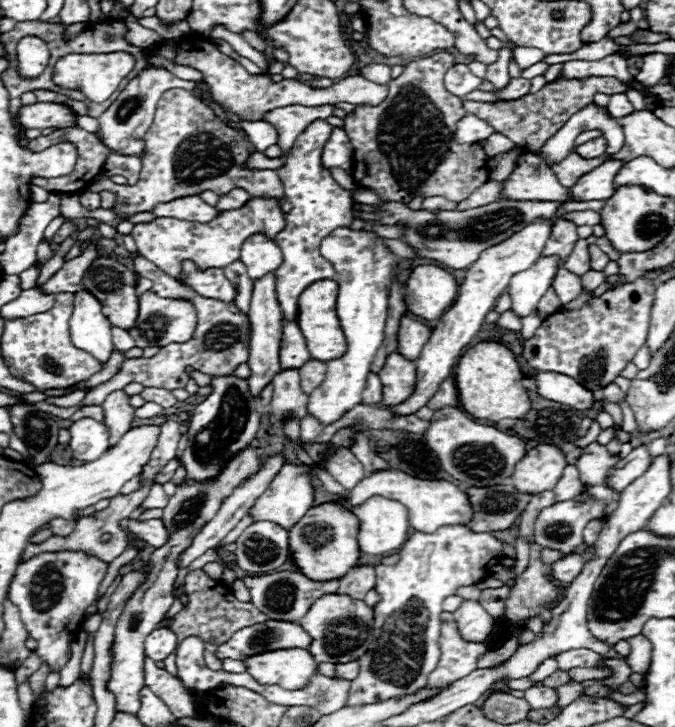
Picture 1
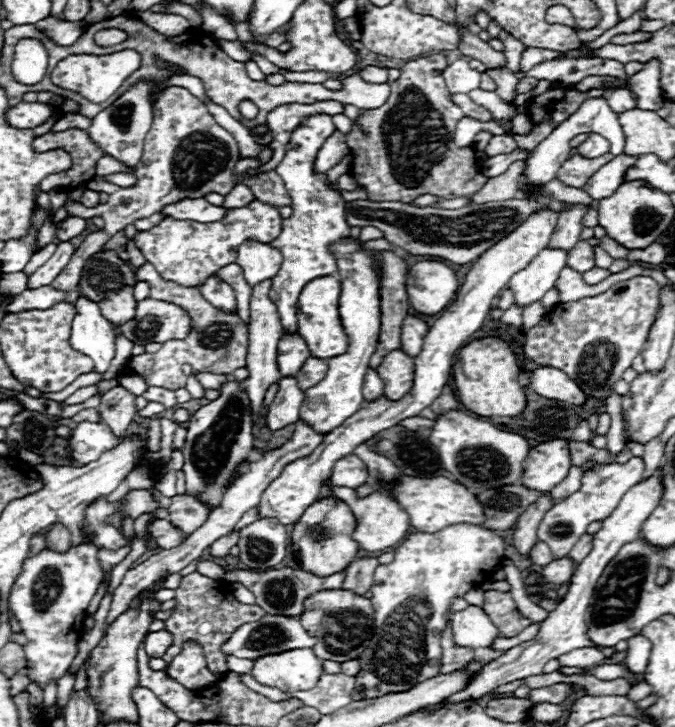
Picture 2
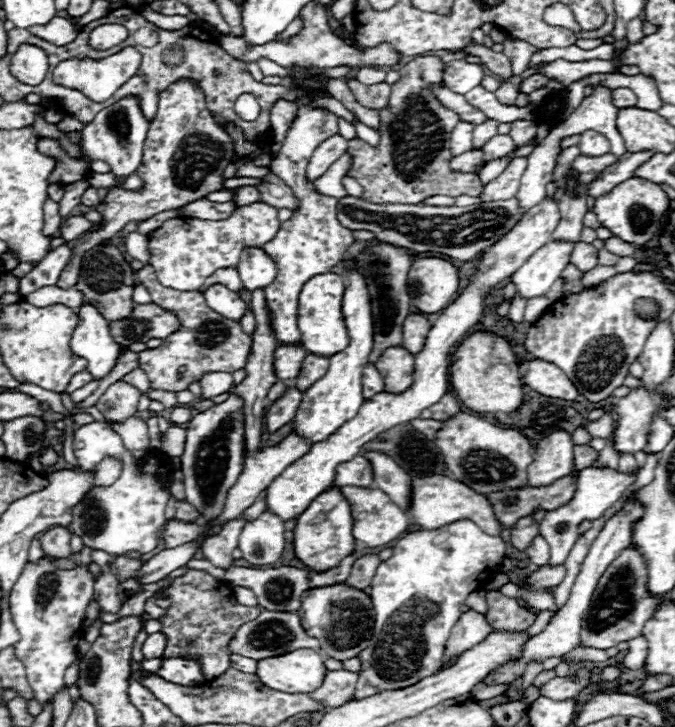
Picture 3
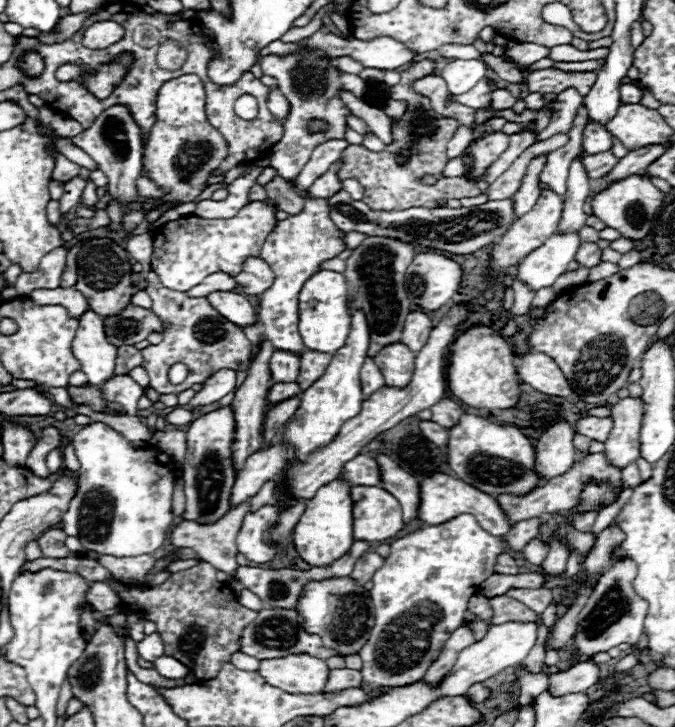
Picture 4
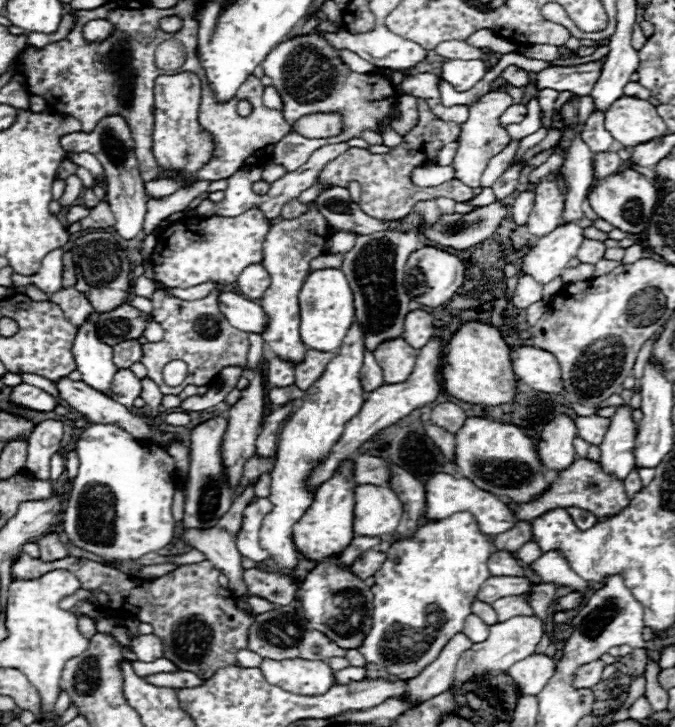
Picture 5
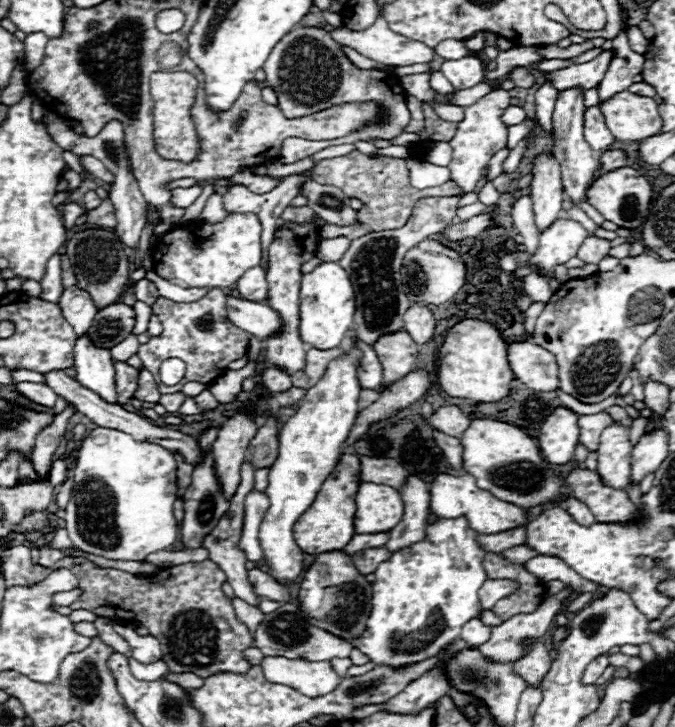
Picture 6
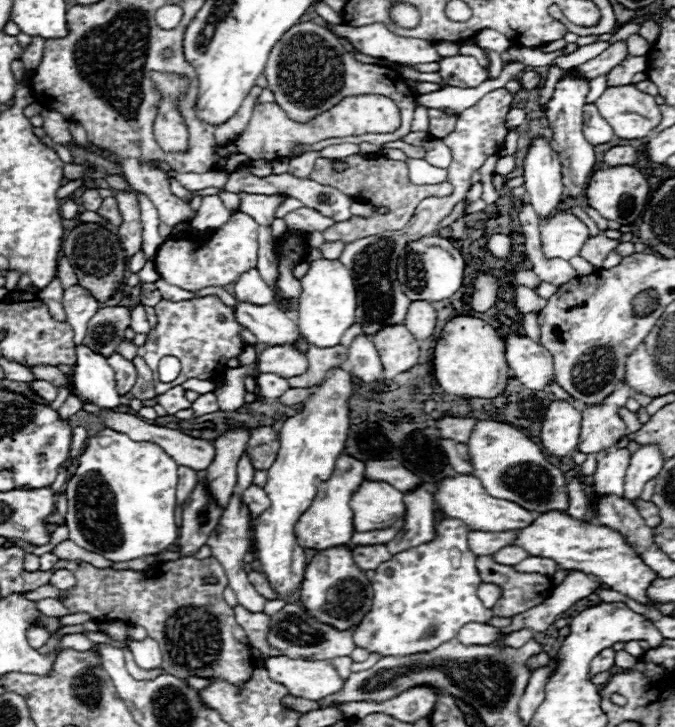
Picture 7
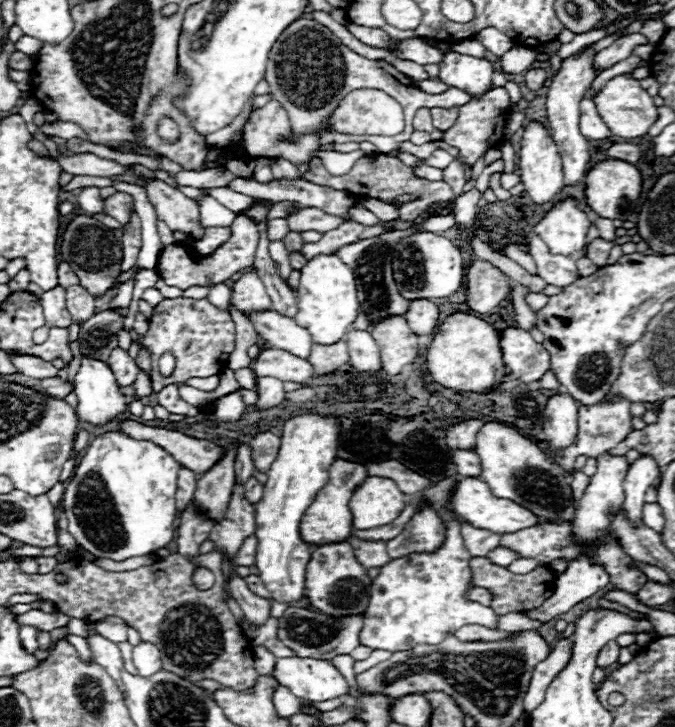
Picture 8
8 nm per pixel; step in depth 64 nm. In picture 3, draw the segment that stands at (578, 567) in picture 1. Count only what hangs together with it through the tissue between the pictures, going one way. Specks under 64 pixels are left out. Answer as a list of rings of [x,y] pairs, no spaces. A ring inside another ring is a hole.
[[[546,564],[546,566],[540,566],[534,574],[522,576],[522,578],[524,578],[524,582],[528,582],[534,588],[548,588],[548,586],[558,586],[564,580],[564,576],[566,576],[564,564],[560,564],[560,566]]]

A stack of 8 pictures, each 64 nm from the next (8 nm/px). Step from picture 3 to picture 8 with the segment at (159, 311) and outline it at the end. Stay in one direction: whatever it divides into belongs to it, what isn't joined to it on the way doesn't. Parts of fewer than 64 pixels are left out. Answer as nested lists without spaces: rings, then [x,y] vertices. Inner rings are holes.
[[[104,310],[92,316],[82,332],[82,354],[98,358],[102,362],[108,360],[112,348],[118,346],[118,332],[124,328],[124,314],[120,310]]]

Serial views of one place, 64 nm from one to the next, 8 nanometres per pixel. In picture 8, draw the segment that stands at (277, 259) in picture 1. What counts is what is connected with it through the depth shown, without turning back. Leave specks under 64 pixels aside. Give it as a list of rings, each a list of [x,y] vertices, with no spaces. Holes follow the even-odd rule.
[[[246,272],[238,282],[232,286],[232,304],[242,310],[268,310],[270,308],[270,296],[256,272]]]

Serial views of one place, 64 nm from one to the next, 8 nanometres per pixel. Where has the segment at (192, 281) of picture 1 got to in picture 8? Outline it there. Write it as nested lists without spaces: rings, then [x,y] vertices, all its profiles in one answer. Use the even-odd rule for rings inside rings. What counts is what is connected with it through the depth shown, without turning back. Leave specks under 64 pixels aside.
[[[264,310],[264,312],[252,312],[248,318],[258,336],[266,342],[270,348],[280,348],[288,350],[294,356],[308,358],[310,356],[310,346],[312,338],[308,330],[300,328],[294,318],[286,318],[282,314],[276,314],[274,310]]]

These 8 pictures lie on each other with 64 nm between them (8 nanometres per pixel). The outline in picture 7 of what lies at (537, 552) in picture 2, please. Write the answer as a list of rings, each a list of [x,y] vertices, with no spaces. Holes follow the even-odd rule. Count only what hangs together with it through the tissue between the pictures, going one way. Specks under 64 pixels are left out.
[[[514,545],[506,546],[502,548],[500,552],[494,554],[494,560],[496,560],[496,562],[500,562],[500,564],[508,564],[508,566],[514,566],[514,564],[522,562],[524,558],[528,558],[528,552]]]

